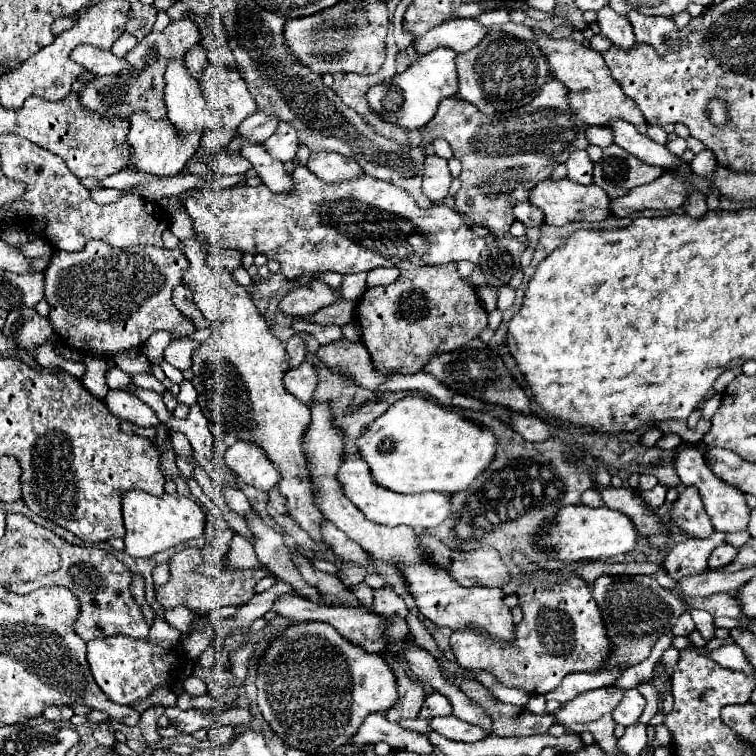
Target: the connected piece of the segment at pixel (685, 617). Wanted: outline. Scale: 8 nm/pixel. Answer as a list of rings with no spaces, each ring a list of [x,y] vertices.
[[[688,610],[688,612],[682,614],[682,618],[678,618],[676,628],[672,630],[672,634],[674,634],[674,636],[688,636],[692,630],[696,630],[696,626],[694,626],[692,616],[690,616],[690,610]]]

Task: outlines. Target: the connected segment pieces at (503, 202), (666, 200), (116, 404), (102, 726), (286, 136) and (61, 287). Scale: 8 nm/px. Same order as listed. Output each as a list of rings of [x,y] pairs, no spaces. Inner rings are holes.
[[[548,80],[530,104],[496,114],[482,114],[470,102],[454,96],[440,102],[438,114],[424,126],[424,132],[430,140],[444,138],[454,156],[462,162],[462,186],[454,196],[460,214],[468,216],[474,224],[488,228],[494,236],[504,236],[514,222],[512,208],[526,200],[530,186],[550,176],[574,150],[588,146],[584,136],[586,124],[574,118],[566,94],[568,90],[562,82]]]
[[[664,172],[658,180],[638,186],[630,190],[630,194],[622,198],[610,200],[610,214],[628,218],[642,210],[664,210],[674,212],[682,206],[690,192],[690,186],[682,184],[678,178],[674,178],[670,172]]]
[[[108,390],[104,402],[108,404],[108,408],[116,416],[134,422],[136,426],[156,426],[158,424],[156,412],[150,406],[146,406],[142,400],[138,400],[136,396],[132,396],[130,392]]]
[[[110,722],[94,724],[94,738],[98,740],[98,744],[100,744],[100,746],[112,748],[112,746],[114,746],[114,730],[112,730]]]
[[[280,122],[278,130],[264,142],[266,150],[280,162],[290,162],[298,152],[298,138],[294,126],[290,122]]]
[[[90,240],[84,250],[78,252],[54,252],[50,266],[46,268],[46,300],[50,304],[50,324],[58,332],[60,340],[76,350],[106,352],[110,356],[134,346],[142,346],[156,330],[168,330],[176,338],[194,332],[194,324],[184,318],[172,304],[172,290],[182,284],[182,270],[186,268],[186,256],[180,248],[156,248],[156,246],[130,246],[114,248],[100,240]]]

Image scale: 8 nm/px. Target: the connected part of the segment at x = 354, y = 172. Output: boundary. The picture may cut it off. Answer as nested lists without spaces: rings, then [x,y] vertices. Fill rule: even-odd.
[[[328,150],[310,154],[306,168],[326,182],[340,182],[340,180],[356,178],[362,174],[360,166],[352,158],[346,158],[342,154],[328,152]]]

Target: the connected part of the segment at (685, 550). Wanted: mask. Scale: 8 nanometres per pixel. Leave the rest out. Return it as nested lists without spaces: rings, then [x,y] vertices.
[[[712,532],[708,538],[690,538],[686,542],[676,544],[666,560],[664,560],[664,568],[666,572],[674,578],[686,578],[686,576],[694,576],[694,574],[702,574],[708,570],[708,558],[710,554],[724,544],[726,534],[722,532]]]

